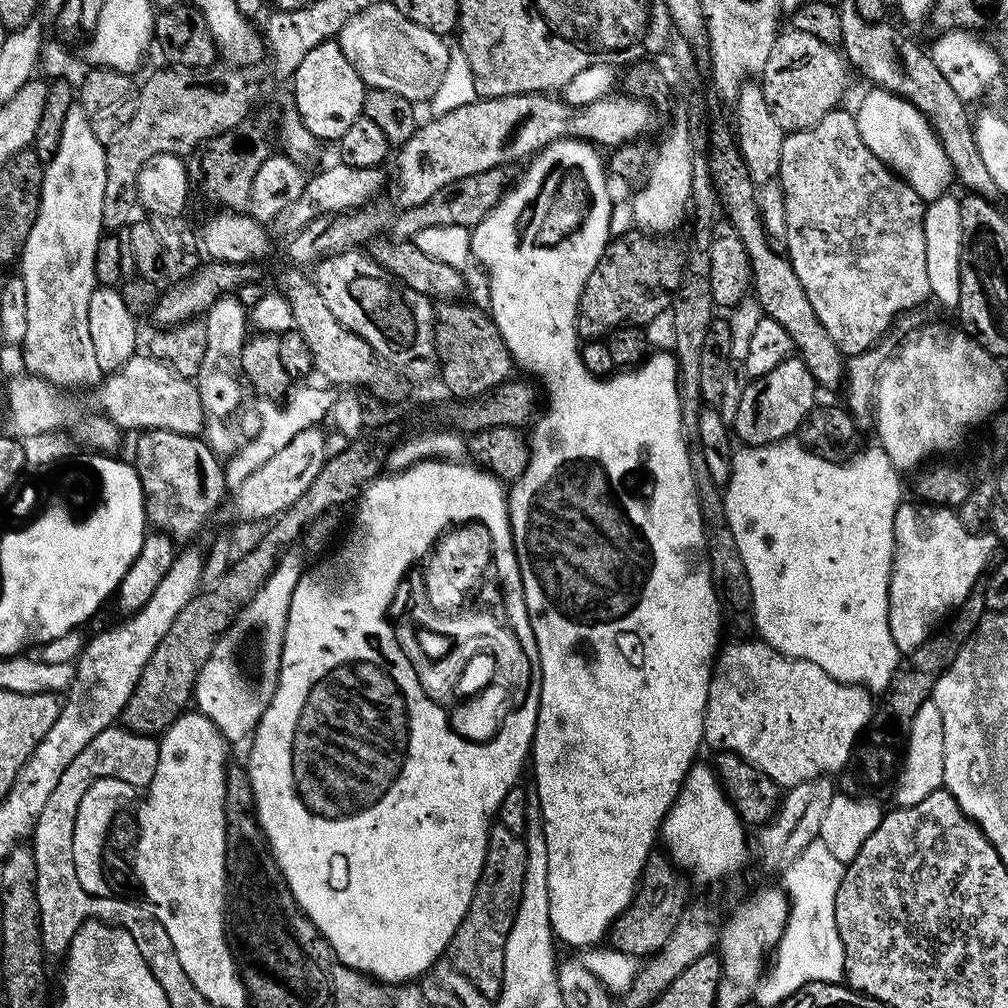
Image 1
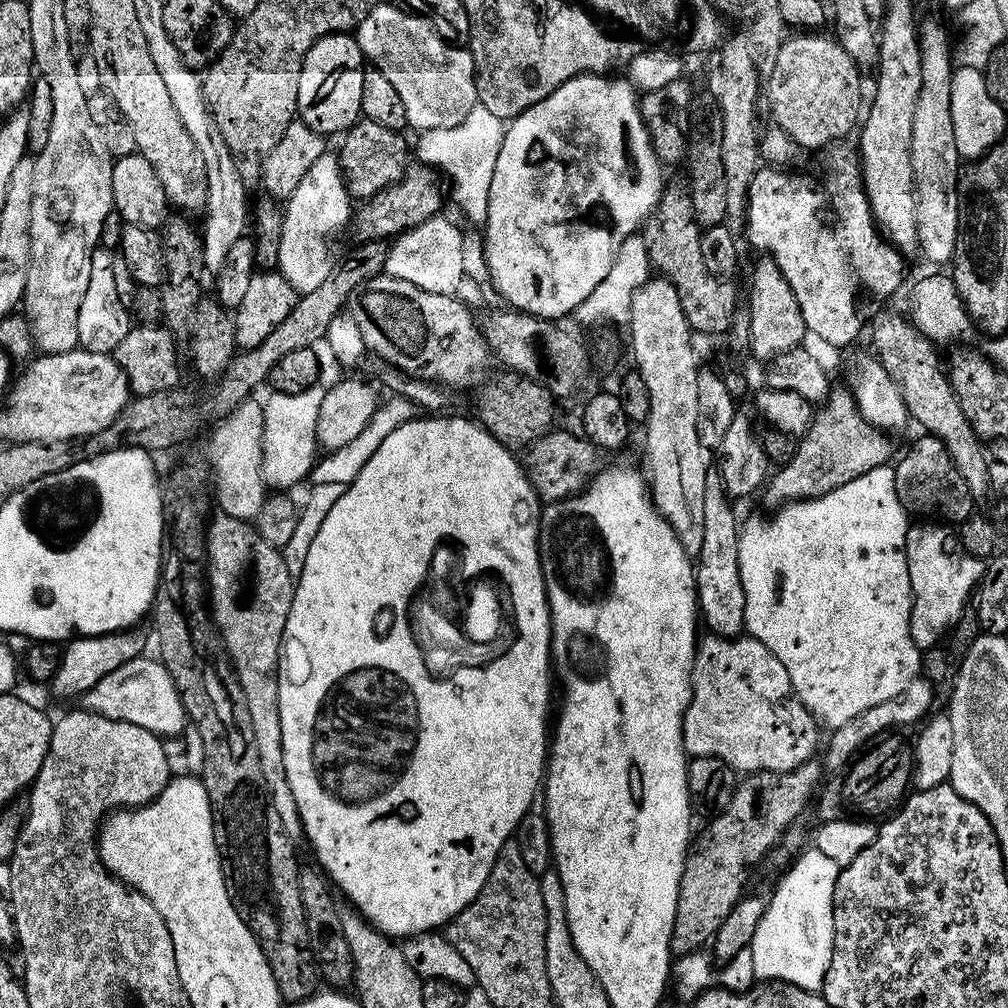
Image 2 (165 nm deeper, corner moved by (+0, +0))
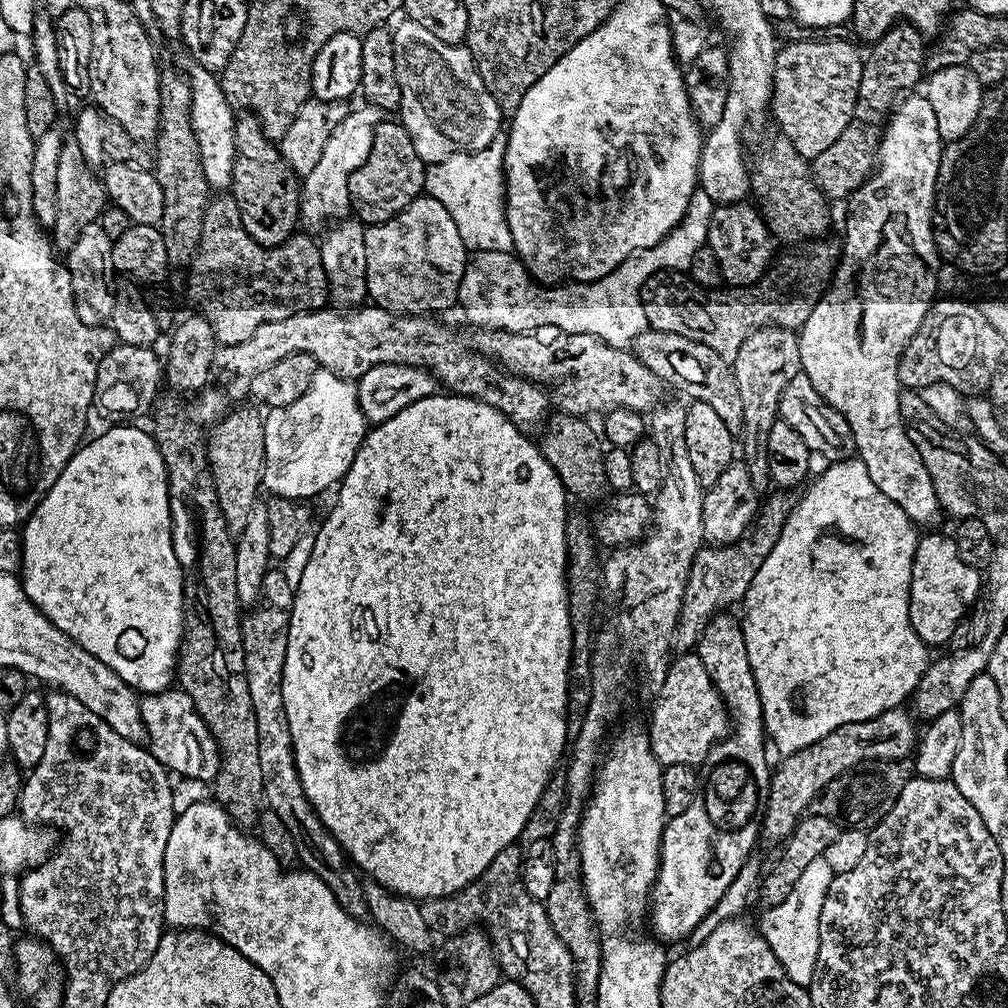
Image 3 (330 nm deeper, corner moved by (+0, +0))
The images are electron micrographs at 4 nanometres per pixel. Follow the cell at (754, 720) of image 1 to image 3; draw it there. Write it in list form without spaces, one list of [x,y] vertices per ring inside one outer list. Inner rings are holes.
[[[685,652],[668,668],[656,705],[652,708],[652,725],[646,728],[652,752],[661,765],[690,764],[703,765],[709,750],[719,744],[730,731],[730,717],[724,700],[712,684],[702,658],[695,652]]]

